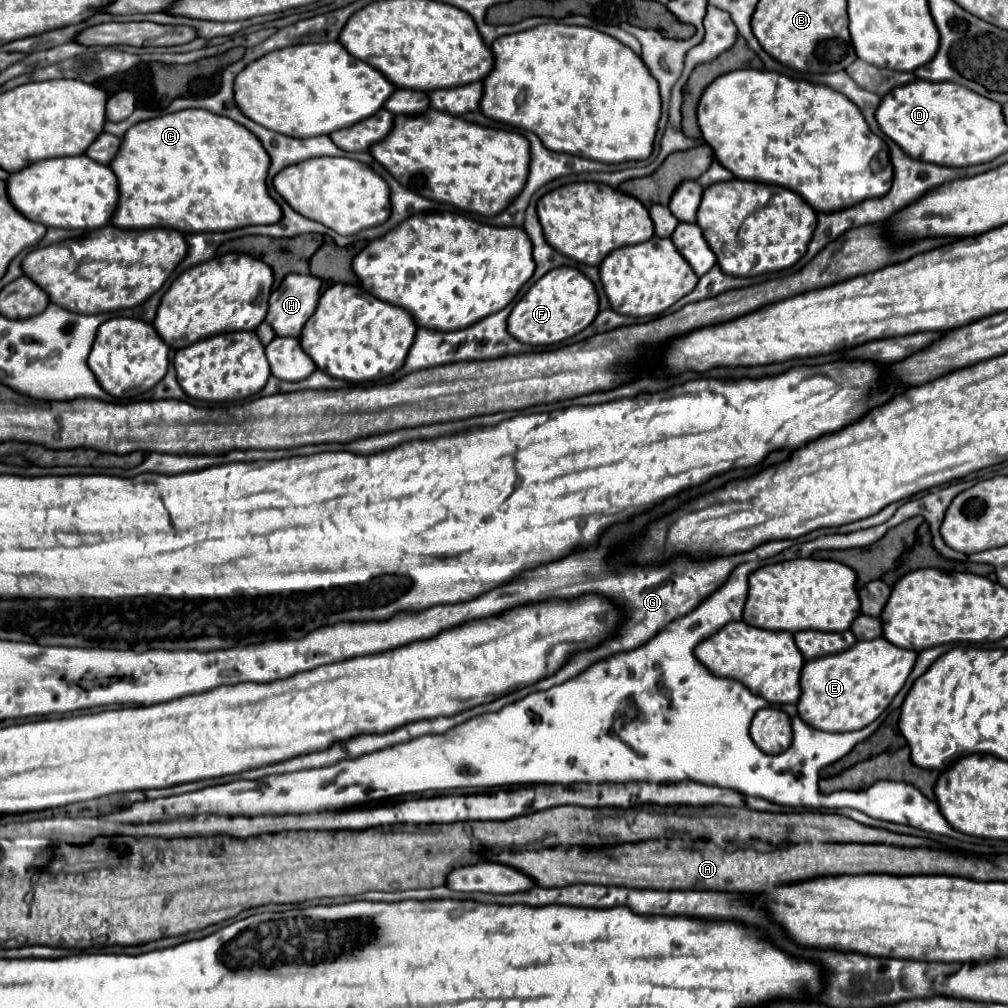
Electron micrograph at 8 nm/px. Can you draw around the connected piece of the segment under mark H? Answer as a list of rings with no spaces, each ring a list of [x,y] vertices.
[[[287,274],[281,286],[269,298],[265,322],[271,324],[277,336],[301,336],[301,328],[313,316],[319,300],[321,280],[307,274]]]

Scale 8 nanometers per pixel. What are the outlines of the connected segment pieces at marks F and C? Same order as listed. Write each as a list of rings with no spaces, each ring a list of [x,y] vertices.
[[[555,268],[555,272],[547,272],[547,276],[543,276],[539,284],[533,284],[529,292],[515,304],[507,320],[507,330],[523,344],[549,346],[585,330],[595,320],[597,308],[597,292],[579,270]]]
[[[179,110],[175,114],[165,114],[159,118],[151,118],[147,122],[139,122],[135,126],[131,126],[127,130],[127,134],[123,136],[121,148],[117,152],[117,156],[111,162],[111,170],[115,172],[117,180],[119,180],[119,206],[111,218],[111,224],[117,228],[125,228],[125,230],[141,230],[141,228],[173,228],[179,230],[183,234],[187,232],[225,232],[225,230],[235,230],[235,228],[243,228],[243,226],[251,226],[251,224],[275,224],[279,222],[279,206],[277,202],[269,196],[267,192],[267,168],[269,168],[271,160],[267,160],[267,152],[263,152],[263,144],[259,144],[259,140],[255,140],[255,136],[251,136],[251,132],[247,132],[247,128],[243,128],[241,124],[235,124],[233,120],[227,120],[227,116],[217,116],[209,110]]]

